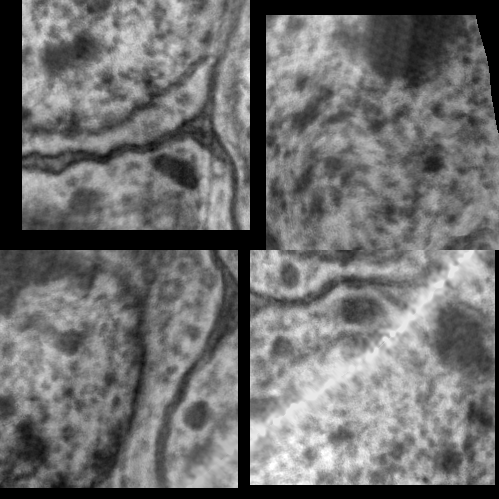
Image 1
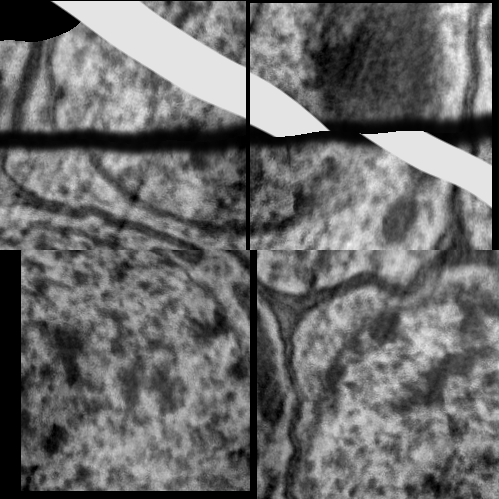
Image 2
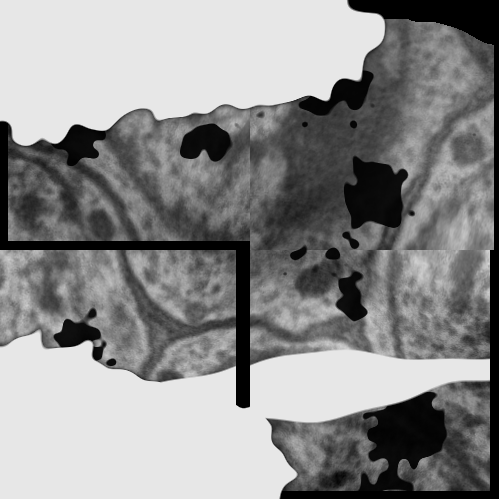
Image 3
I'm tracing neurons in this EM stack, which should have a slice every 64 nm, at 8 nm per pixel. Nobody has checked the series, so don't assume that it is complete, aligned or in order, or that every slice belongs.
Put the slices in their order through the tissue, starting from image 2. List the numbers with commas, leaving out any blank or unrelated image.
2, 3, 1

